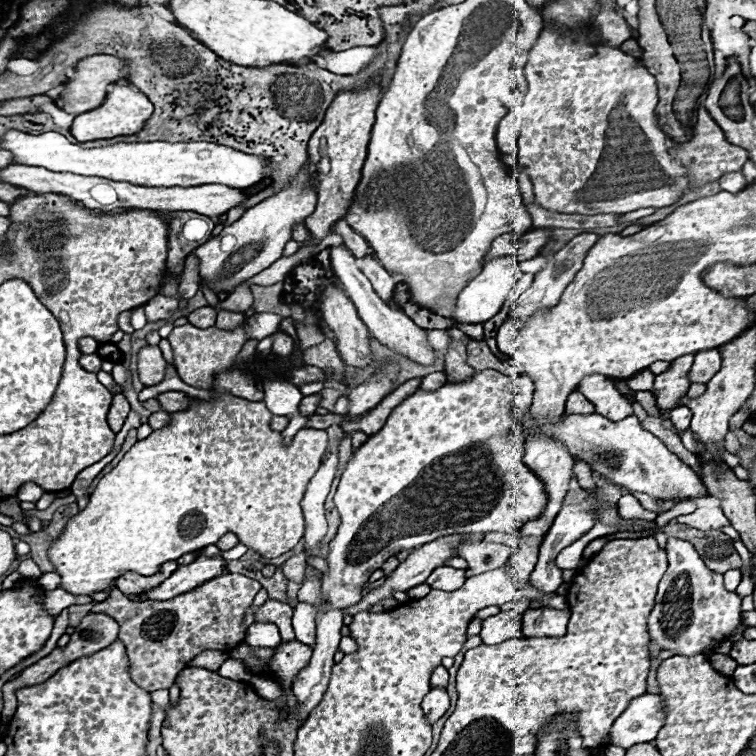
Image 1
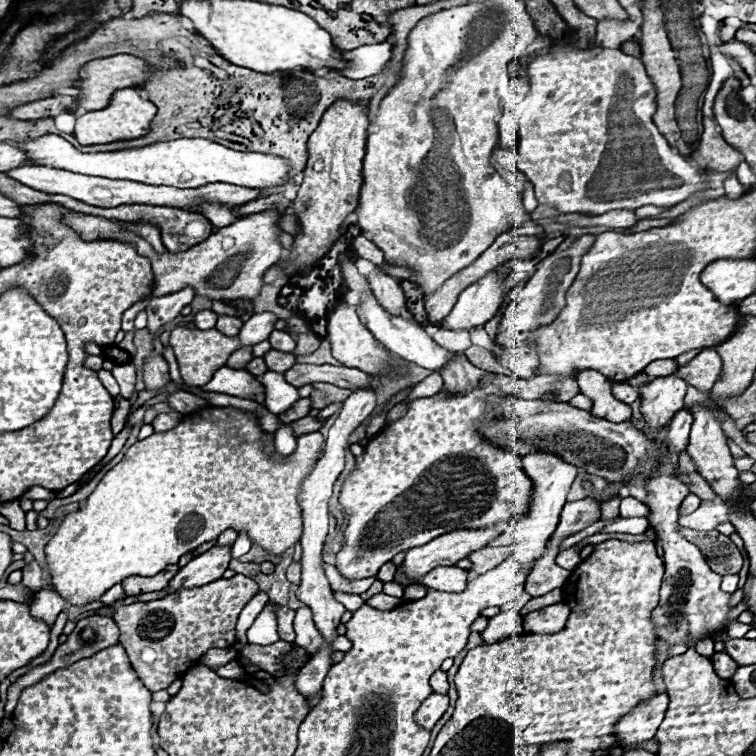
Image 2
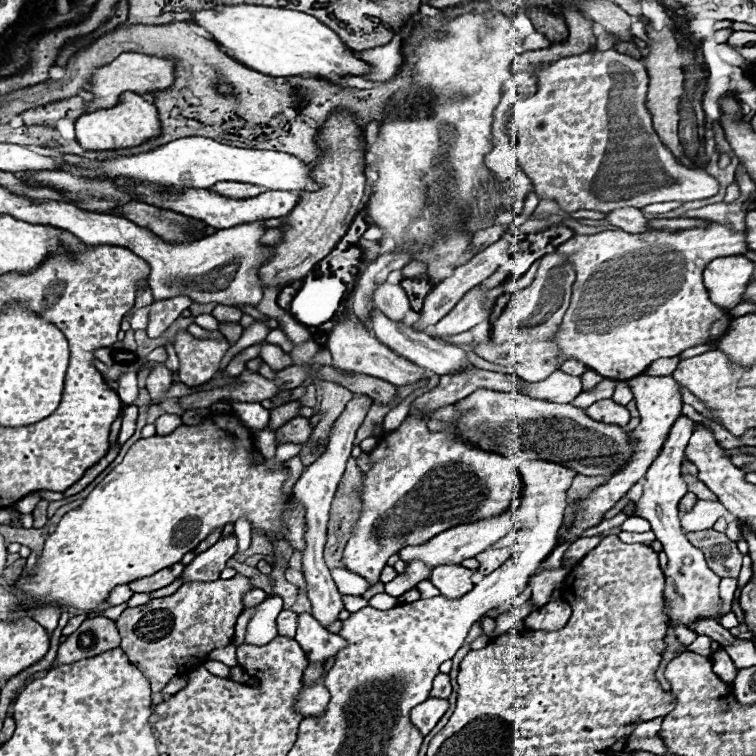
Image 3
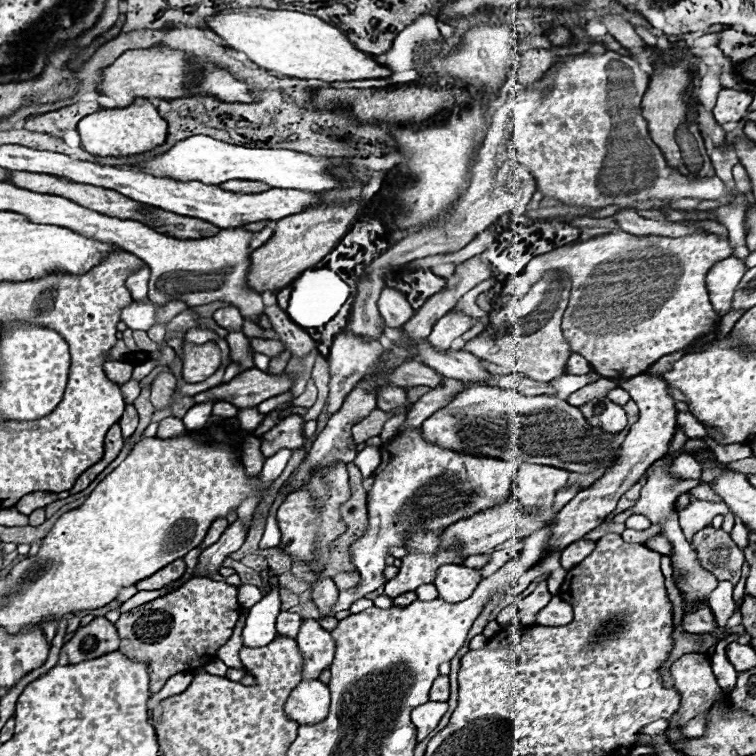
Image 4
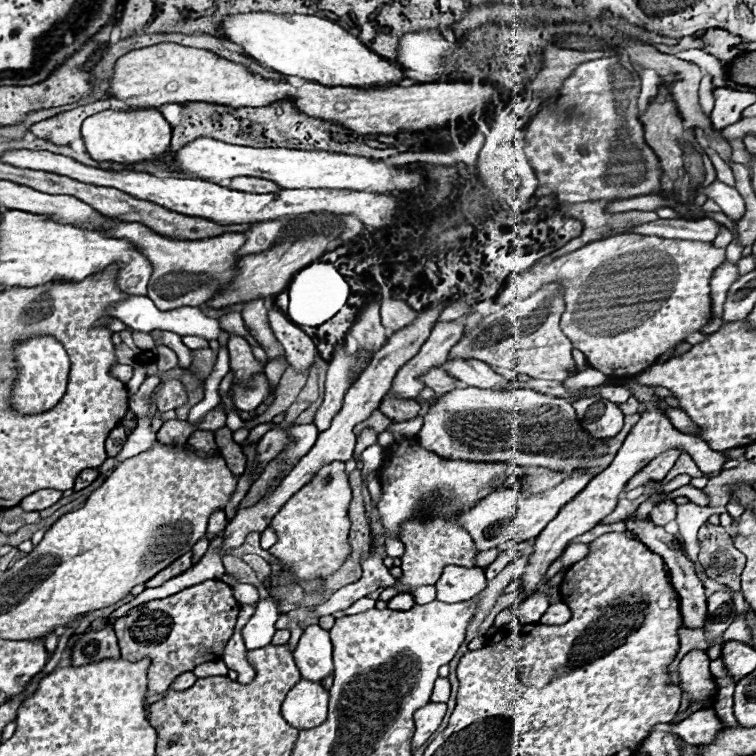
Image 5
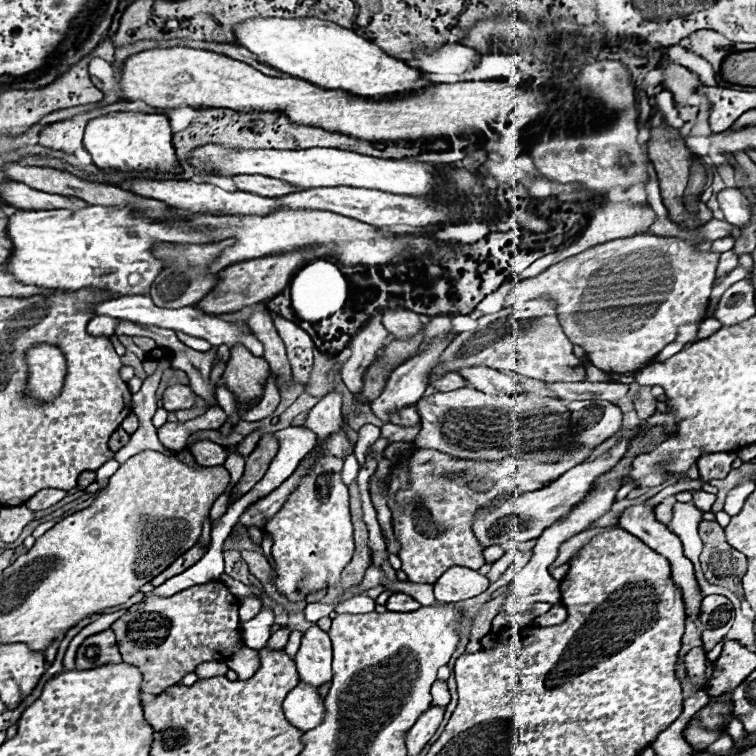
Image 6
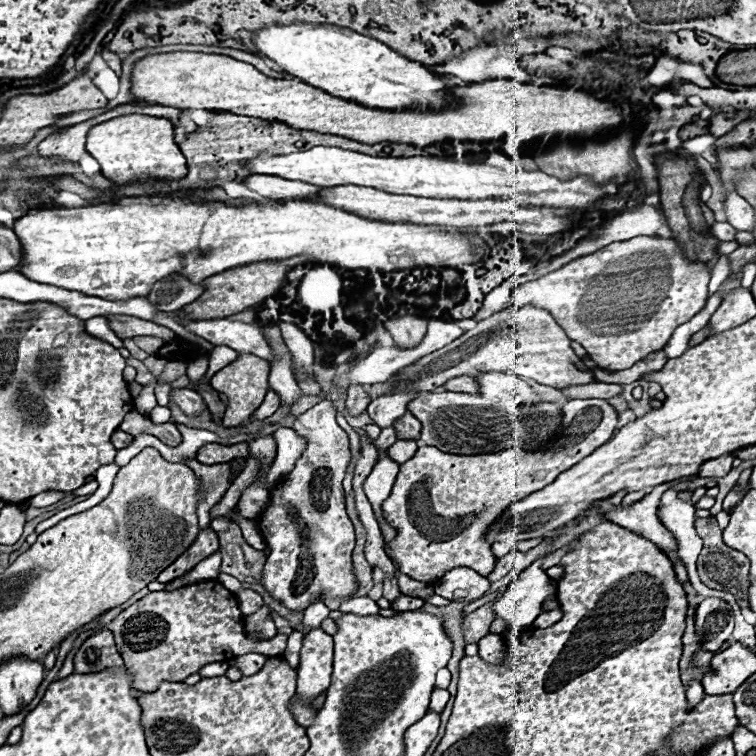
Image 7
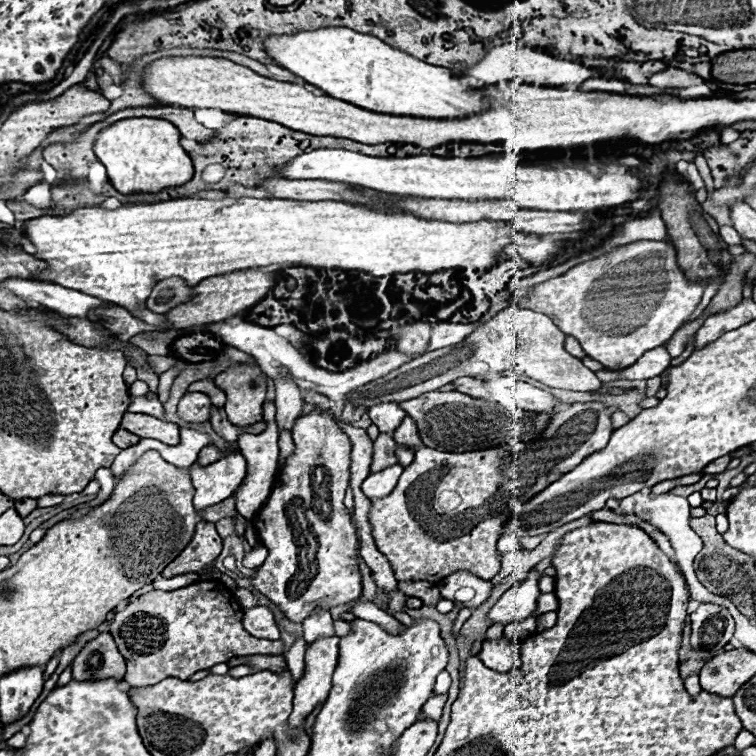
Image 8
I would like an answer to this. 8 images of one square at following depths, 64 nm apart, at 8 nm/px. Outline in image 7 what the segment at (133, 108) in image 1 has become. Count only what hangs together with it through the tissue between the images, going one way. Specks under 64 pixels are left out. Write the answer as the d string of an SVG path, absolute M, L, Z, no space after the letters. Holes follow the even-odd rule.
M126 114L90 128L86 136L86 150L98 160L106 178L118 184L146 182L146 180L180 180L188 174L186 158L174 142L174 124L166 118L146 114Z

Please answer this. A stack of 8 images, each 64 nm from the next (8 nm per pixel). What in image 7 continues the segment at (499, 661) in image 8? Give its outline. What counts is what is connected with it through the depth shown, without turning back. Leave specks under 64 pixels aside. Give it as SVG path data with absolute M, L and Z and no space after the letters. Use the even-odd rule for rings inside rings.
M488 634L478 642L478 654L482 654L482 658L490 664L496 664L502 658L502 648L506 650L506 644L500 634Z

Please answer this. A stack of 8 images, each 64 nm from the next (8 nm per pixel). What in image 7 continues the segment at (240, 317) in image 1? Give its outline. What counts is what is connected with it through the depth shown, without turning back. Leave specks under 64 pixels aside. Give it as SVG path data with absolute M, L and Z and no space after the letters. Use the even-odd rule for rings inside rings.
M240 352L234 362L230 362L226 368L222 368L218 374L212 376L212 380L210 380L212 388L216 388L218 392L224 392L228 396L228 408L224 414L226 428L240 426L242 422L250 422L252 412L262 404L262 400L266 396L268 372L270 372L270 364L266 360L262 360L254 354Z

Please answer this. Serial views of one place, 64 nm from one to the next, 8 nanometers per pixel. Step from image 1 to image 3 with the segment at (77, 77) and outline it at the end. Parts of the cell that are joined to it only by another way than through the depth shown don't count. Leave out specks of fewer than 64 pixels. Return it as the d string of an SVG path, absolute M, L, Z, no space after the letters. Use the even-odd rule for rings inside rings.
M124 52L116 60L94 68L92 80L90 80L90 94L92 100L90 104L98 108L110 108L118 104L120 94L124 90L136 92L136 94L150 94L162 88L168 88L174 80L174 64L170 60L162 60L156 56L146 56L146 54L134 54L134 52Z

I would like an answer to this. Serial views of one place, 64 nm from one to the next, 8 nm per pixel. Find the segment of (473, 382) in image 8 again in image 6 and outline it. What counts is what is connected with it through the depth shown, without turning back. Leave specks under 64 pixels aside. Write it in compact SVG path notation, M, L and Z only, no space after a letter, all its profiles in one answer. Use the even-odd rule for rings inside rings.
M450 372L450 374L442 374L442 376L436 376L430 380L430 386L438 388L440 392L450 392L450 390L458 390L458 388L464 388L468 386L466 380L462 376L458 376L456 372Z

